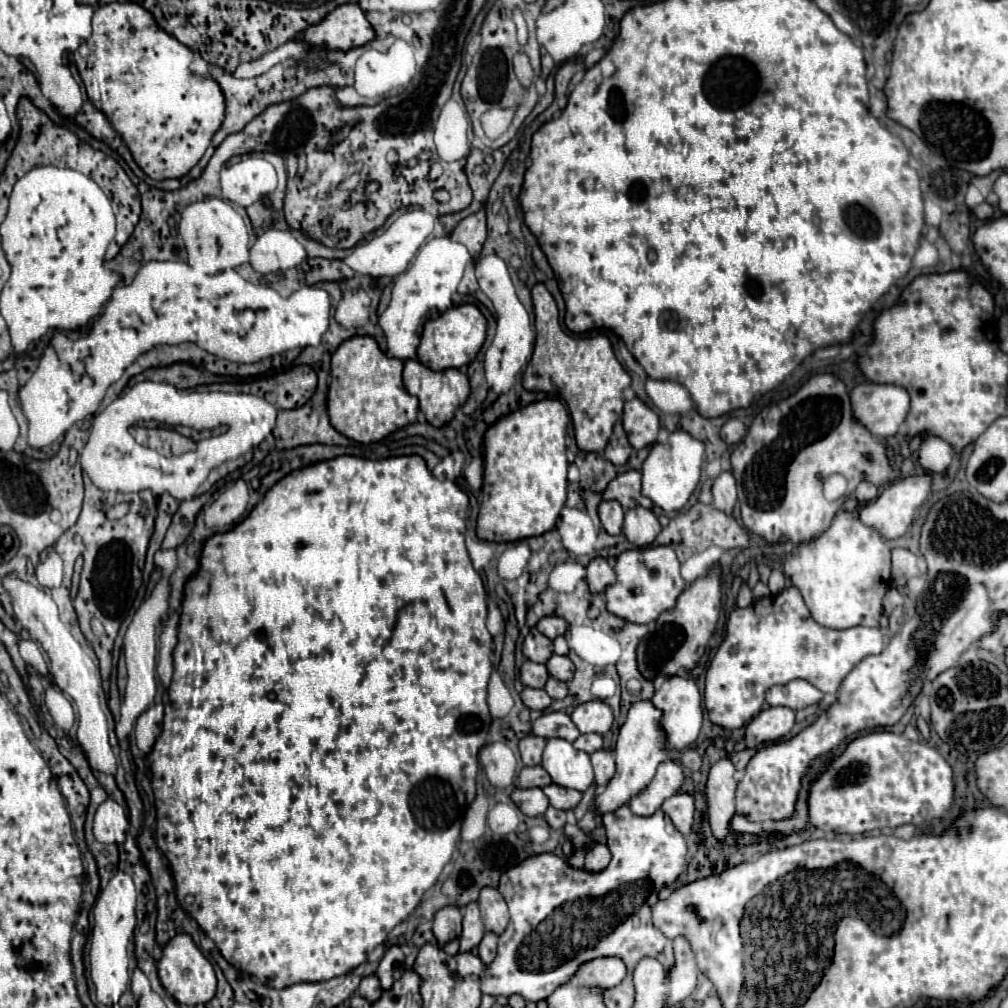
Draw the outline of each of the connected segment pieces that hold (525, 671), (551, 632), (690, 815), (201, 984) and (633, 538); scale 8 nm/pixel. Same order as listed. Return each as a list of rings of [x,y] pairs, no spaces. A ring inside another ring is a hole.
[[[524,661],[522,669],[520,669],[520,681],[526,687],[538,687],[542,689],[548,681],[548,669],[542,663],[532,663],[532,661]]]
[[[544,617],[538,621],[538,631],[544,633],[548,639],[556,639],[558,635],[564,635],[568,629],[568,623],[562,617]]]
[[[678,793],[670,799],[664,801],[662,811],[672,819],[674,827],[682,833],[688,835],[694,825],[694,799],[688,793]]]
[[[182,933],[168,941],[162,949],[162,961],[158,963],[158,977],[162,987],[180,1003],[188,1007],[196,1007],[200,1003],[208,1003],[216,995],[216,973],[210,961],[200,953],[200,949],[194,945],[192,937]]]
[[[634,507],[626,511],[624,517],[624,535],[634,547],[648,547],[656,539],[656,535],[662,531],[658,517],[644,507]]]

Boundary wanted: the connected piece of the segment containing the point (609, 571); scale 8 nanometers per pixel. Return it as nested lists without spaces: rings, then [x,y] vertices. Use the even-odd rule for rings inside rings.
[[[596,557],[588,563],[586,567],[588,575],[586,575],[586,583],[590,587],[592,593],[604,593],[606,587],[610,587],[614,581],[616,581],[616,575],[614,575],[614,569],[608,565],[606,559],[602,557]]]

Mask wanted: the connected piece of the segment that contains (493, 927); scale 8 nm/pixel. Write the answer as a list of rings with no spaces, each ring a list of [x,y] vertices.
[[[484,887],[480,891],[478,905],[480,905],[480,913],[482,913],[486,929],[496,935],[504,933],[504,929],[508,925],[508,907],[506,907],[506,901],[500,895],[500,891],[494,887]]]

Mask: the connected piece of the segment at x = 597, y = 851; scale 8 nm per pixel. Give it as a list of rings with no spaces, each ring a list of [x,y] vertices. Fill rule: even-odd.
[[[596,843],[590,851],[588,851],[588,855],[586,855],[586,863],[584,863],[584,869],[586,871],[602,871],[608,863],[610,863],[610,851],[608,851],[608,847],[606,845],[602,845],[602,843]]]

